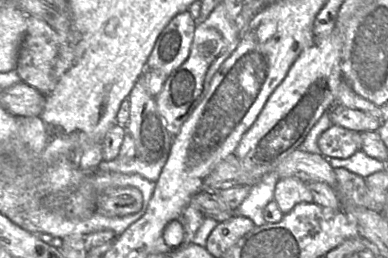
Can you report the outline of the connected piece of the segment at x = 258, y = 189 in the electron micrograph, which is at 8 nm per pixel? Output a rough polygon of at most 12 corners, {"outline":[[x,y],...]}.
{"outline":[[278,174],[252,185],[236,215],[265,225],[263,210],[274,200]]}

